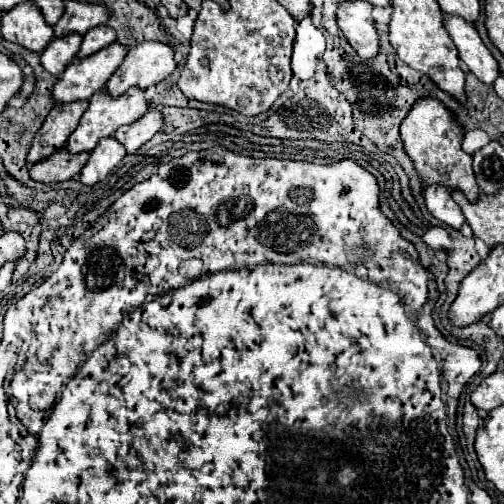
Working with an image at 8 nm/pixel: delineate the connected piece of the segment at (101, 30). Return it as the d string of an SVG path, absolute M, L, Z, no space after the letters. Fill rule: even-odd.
M97 26L97 28L91 28L85 36L83 36L83 44L81 44L81 50L77 56L91 56L95 52L99 52L101 48L113 44L117 40L117 34L113 28L109 26Z

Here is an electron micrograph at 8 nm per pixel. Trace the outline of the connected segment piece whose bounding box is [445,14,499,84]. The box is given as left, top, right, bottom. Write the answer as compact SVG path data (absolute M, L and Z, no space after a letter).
M449 14L445 20L445 28L447 28L451 40L455 42L457 50L459 50L459 58L465 62L465 66L481 82L493 84L499 74L499 66L497 66L497 60L493 58L493 54L489 52L489 48L483 44L475 26L467 24L461 16Z

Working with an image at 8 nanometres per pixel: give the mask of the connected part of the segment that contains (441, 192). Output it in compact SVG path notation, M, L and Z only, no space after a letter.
M429 184L425 188L425 204L435 218L439 218L441 222L445 222L447 226L451 226L455 230L459 230L461 224L465 222L461 208L451 200L449 188L445 188L441 184Z

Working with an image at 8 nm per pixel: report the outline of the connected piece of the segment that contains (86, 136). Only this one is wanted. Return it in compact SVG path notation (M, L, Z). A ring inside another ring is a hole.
M101 88L99 92L95 92L89 100L89 110L81 116L81 122L79 126L75 128L75 132L69 136L67 140L67 150L69 152L91 152L95 148L95 144L105 138L105 136L113 136L115 130L123 124L129 124L129 122L135 122L139 120L145 112L147 112L147 100L145 100L145 90L143 88L129 88L129 92L125 92L123 96L109 96L107 88Z

